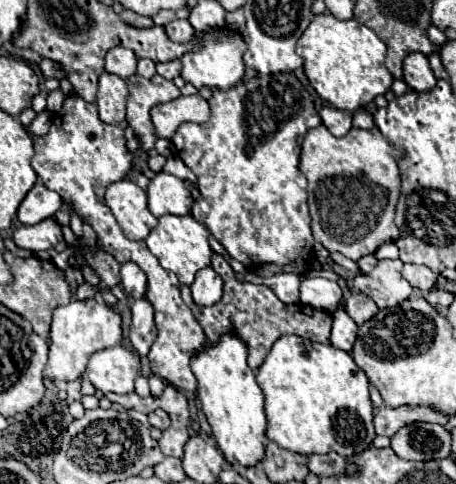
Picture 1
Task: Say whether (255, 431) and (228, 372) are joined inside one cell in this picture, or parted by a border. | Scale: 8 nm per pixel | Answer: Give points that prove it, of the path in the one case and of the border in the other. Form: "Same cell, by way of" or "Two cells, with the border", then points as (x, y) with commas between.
Same cell, by way of (243, 400)

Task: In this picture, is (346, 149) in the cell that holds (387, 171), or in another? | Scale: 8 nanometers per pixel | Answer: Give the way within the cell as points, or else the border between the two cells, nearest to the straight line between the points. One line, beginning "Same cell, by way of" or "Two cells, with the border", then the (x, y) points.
Same cell, by way of (391, 165)

